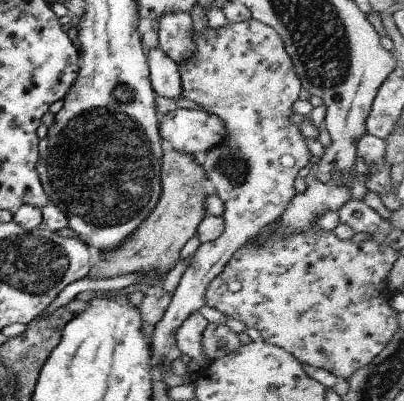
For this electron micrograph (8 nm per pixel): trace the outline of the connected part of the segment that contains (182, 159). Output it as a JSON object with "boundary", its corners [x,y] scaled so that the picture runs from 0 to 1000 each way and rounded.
{"boundary":[[[431,374],[399,387],[394,439],[399,476],[376,529],[342,559],[342,569],[292,618],[267,628],[243,623],[245,648],[220,668],[215,693],[282,693],[386,673],[396,693],[406,696],[441,653],[441,628],[463,599],[483,586],[490,559],[510,536],[505,529],[510,479],[500,474],[500,459],[495,459],[505,431],[493,392],[483,387],[470,389]]]}

